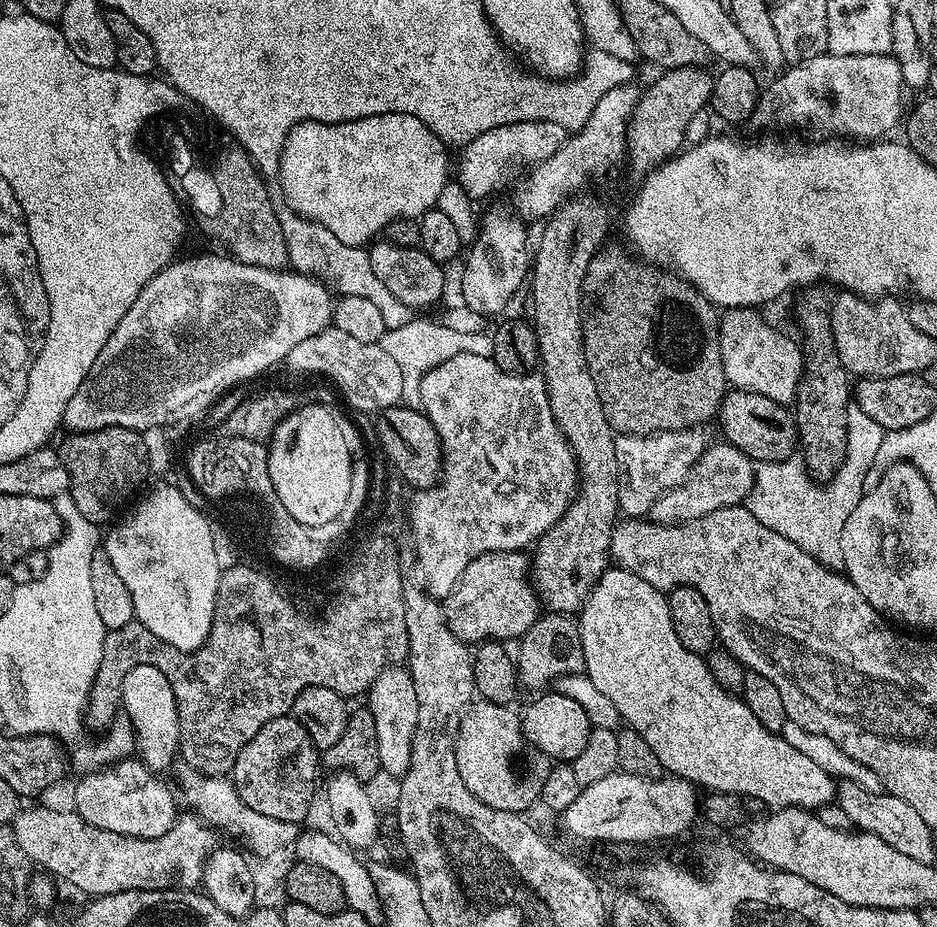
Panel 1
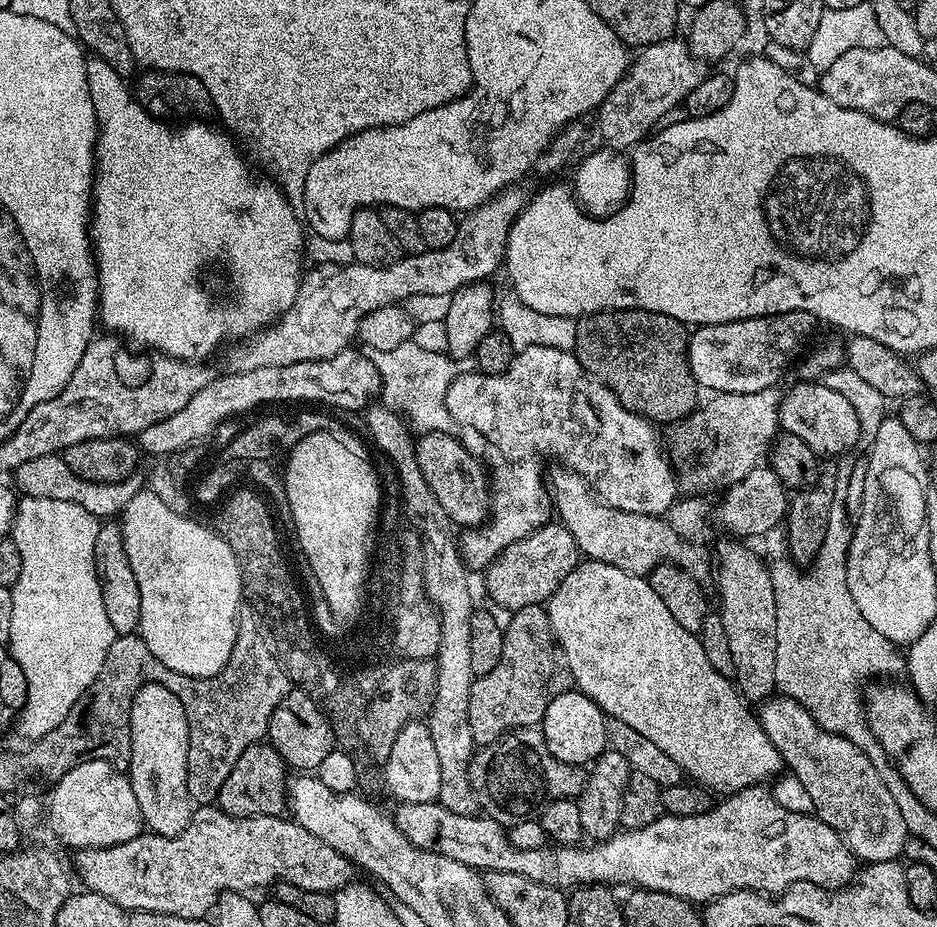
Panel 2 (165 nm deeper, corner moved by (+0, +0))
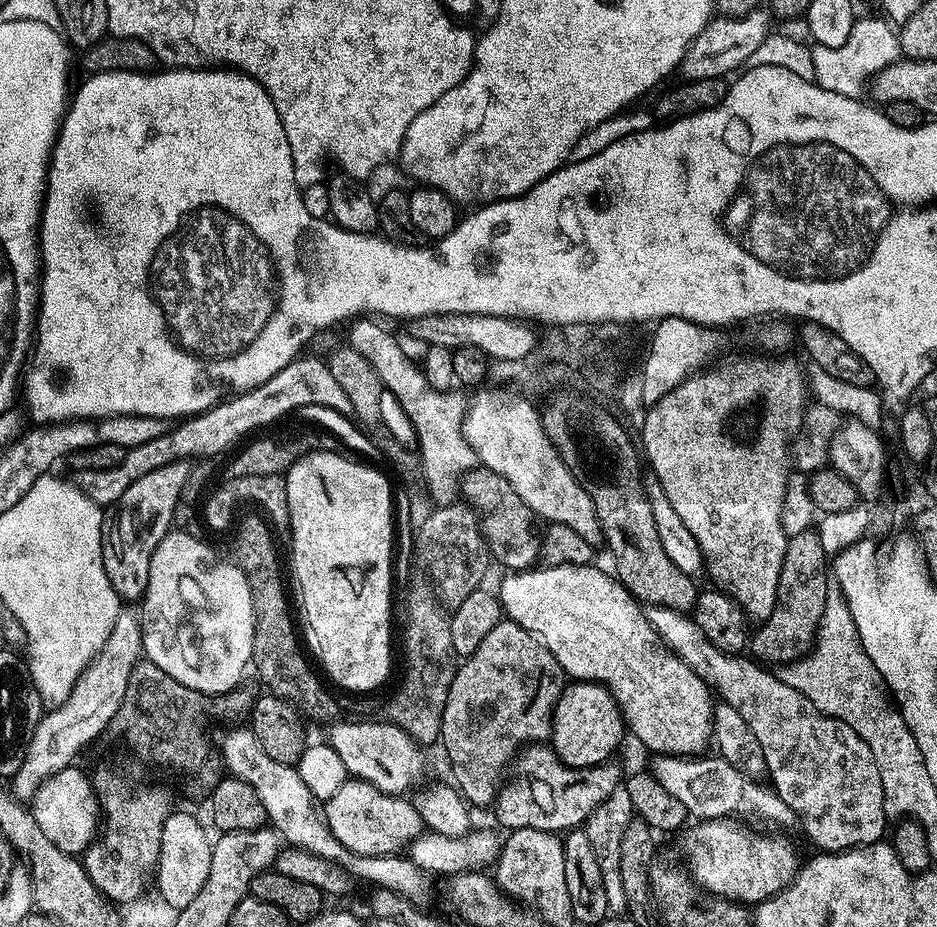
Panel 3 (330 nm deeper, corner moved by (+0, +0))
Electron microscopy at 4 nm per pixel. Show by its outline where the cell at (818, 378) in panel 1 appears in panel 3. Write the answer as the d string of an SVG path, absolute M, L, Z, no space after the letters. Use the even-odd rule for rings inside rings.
M809 530L802 534L788 537L786 554L782 558L782 574L778 574L778 594L774 602L774 610L770 618L759 625L760 628L751 633L750 652L757 661L769 660L769 665L779 666L789 660L803 657L811 649L816 639L816 628L820 625L822 610L826 610L826 598L830 587L830 556L824 552L822 542L816 530Z

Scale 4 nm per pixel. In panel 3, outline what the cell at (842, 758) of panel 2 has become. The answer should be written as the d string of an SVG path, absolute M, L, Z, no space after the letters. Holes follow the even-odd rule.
M649 607L647 614L648 621L676 656L682 658L723 703L735 707L750 726L762 746L771 787L782 798L789 813L800 819L805 834L817 844L817 849L847 852L849 848L879 844L885 839L881 775L870 754L870 746L866 746L846 722L822 714L810 698L779 680L775 671L763 672L755 659L718 650L718 646L698 630L691 615L654 607Z

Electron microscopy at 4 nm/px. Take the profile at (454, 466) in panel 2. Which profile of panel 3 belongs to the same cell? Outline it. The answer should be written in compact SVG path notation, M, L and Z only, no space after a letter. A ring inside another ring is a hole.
M483 466L472 468L463 473L459 495L463 503L476 513L480 533L484 535L484 543L495 563L497 560L505 564L508 570L528 570L540 560L542 528L539 528L538 517L530 506L526 506L526 502L522 502L522 498L518 498L514 486L510 486L502 474L494 474L494 470Z

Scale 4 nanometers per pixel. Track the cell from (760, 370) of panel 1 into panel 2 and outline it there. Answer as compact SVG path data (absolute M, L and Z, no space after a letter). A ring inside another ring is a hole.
M804 382L808 384L796 384L787 393L786 391L780 398L780 427L785 432L794 434L810 446L816 455L821 458L827 456L840 456L843 452L848 452L856 443L862 440L860 434L860 423L858 414L854 414L854 406L838 390L830 390L823 382Z

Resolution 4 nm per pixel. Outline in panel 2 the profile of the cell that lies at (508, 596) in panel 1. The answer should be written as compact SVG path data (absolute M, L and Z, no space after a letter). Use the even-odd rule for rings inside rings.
M549 522L498 553L486 569L488 577L484 584L488 587L489 598L507 610L543 605L556 593L558 586L562 586L566 574L581 562L582 553L578 542L574 542L574 534L570 534L564 524Z

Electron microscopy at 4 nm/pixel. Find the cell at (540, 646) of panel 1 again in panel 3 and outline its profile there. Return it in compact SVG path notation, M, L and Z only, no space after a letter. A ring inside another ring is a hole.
M507 618L500 619L498 626L494 626L494 630L490 630L490 634L486 634L486 639L478 645L478 650L474 650L474 654L467 656L457 667L454 682L450 682L450 694L446 694L446 710L442 710L440 740L452 763L451 779L469 805L491 805L502 780L500 771L509 767L521 748L551 737L552 715L565 683L564 668L539 636Z

